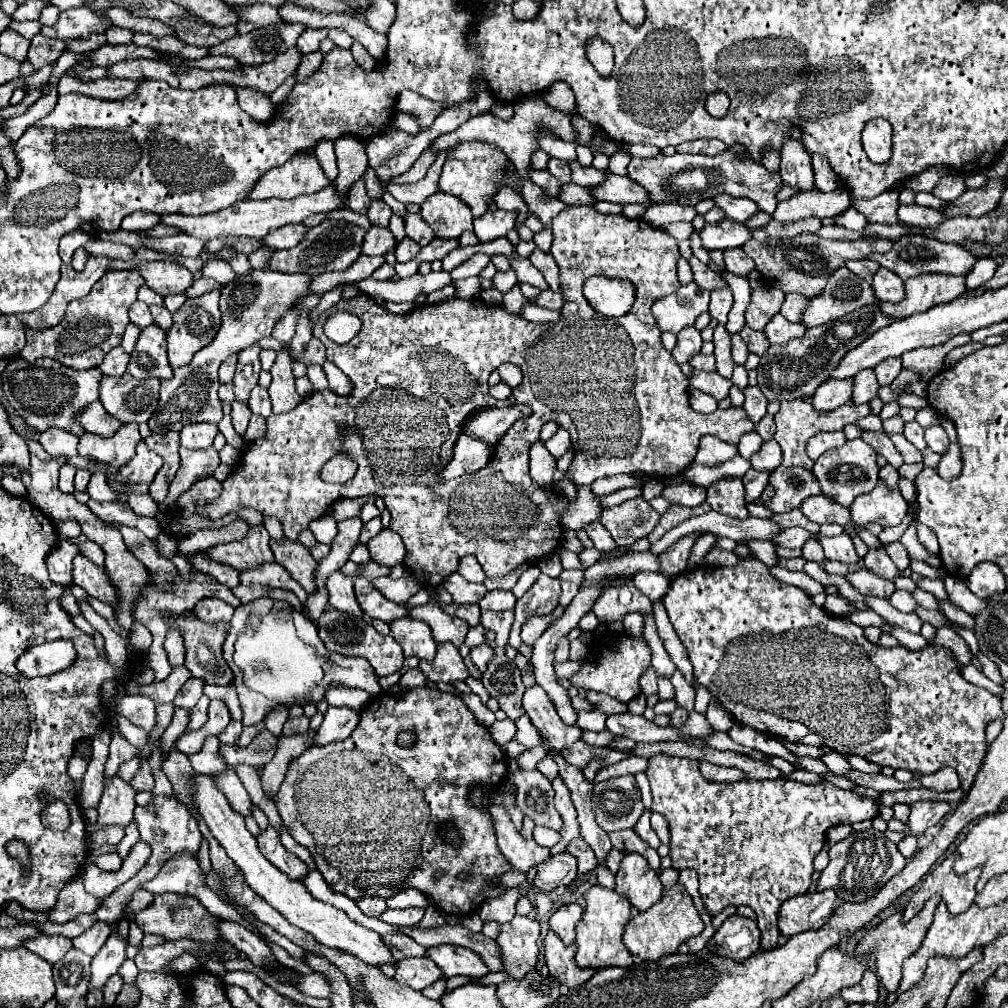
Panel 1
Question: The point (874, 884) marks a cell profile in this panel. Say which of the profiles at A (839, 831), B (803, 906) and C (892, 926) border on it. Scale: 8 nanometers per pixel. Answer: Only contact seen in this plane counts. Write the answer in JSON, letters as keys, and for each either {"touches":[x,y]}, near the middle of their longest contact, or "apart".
{"A":{"touches":[841,839]},"B":{"touches":[834,891]},"C":"apart"}

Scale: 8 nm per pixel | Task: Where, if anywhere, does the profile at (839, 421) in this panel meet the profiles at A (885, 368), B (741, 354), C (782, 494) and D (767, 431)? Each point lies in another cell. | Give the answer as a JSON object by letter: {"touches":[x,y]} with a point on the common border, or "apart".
{"A":"apart","B":"apart","C":{"touches":[796,465]},"D":{"touches":[775,426]}}

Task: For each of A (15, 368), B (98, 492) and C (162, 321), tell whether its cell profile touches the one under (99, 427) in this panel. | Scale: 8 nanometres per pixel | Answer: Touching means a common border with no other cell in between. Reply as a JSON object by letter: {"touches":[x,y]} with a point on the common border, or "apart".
{"A":{"touches":[81,412]},"B":"apart","C":"apart"}

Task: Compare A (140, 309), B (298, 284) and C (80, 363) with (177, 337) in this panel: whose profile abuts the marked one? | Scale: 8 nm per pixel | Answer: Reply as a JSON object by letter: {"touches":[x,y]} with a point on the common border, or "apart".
{"A":"apart","B":{"touches":[214,336]},"C":"apart"}

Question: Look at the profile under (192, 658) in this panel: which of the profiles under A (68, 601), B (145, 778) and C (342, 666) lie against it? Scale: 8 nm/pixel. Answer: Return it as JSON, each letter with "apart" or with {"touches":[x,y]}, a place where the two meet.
{"A":"apart","B":"apart","C":{"touches":[223,644]}}

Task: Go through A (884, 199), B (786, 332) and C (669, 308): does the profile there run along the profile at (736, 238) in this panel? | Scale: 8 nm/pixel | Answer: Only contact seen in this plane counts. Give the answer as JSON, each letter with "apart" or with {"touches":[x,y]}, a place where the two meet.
{"A":"apart","B":"apart","C":"apart"}

